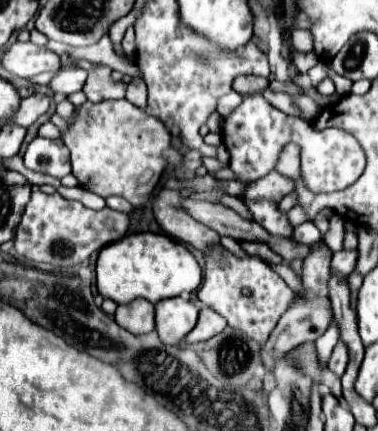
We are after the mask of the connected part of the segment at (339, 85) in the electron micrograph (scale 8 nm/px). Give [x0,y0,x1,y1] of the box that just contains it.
[326,63,352,95]

